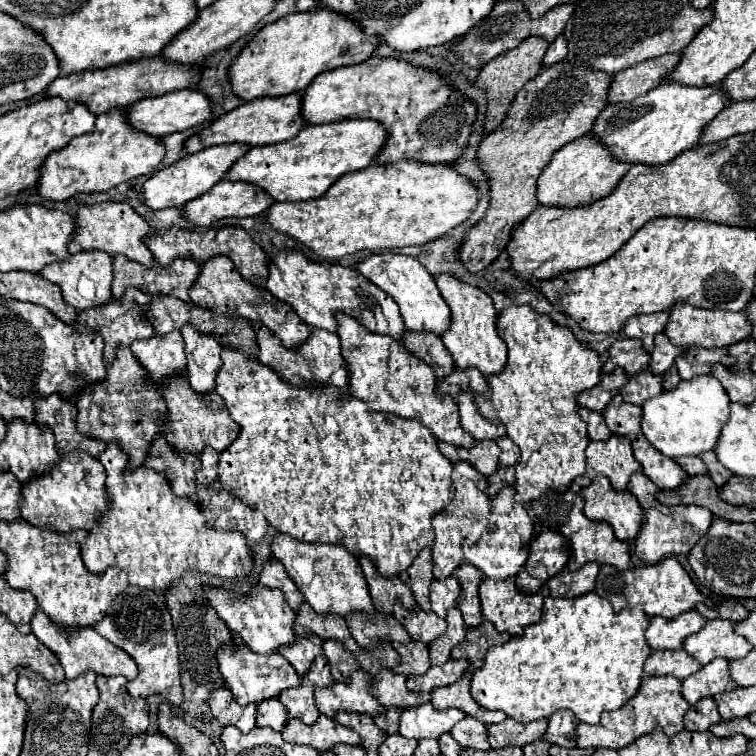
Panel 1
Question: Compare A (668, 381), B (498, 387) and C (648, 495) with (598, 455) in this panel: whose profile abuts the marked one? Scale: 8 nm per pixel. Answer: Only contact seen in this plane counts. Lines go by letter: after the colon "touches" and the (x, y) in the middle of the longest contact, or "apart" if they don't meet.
A: apart
B: touches (586, 462)
C: touches (630, 476)

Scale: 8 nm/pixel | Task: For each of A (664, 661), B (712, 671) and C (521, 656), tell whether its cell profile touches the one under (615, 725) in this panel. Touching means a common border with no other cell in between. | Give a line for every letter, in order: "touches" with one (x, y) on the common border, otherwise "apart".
A: touches (663, 675)
B: touches (682, 694)
C: touches (616, 708)

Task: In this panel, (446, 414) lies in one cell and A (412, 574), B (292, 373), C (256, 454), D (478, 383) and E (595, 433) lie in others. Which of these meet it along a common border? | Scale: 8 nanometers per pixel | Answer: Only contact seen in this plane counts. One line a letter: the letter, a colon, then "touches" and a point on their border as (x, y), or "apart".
A: apart
B: touches (343, 361)
C: touches (394, 414)
D: apart
E: apart

